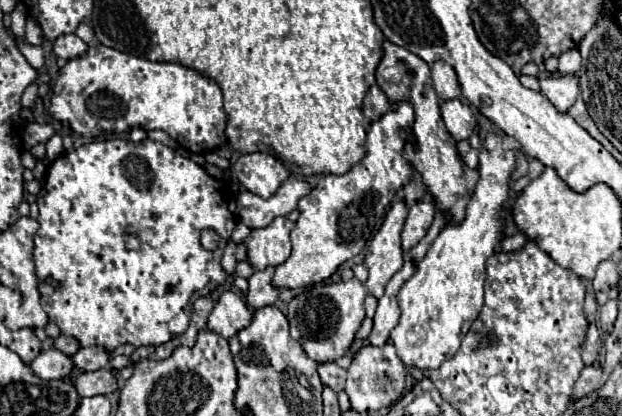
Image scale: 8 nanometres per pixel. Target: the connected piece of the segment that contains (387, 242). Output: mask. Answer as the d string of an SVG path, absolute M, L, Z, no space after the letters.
M403 202L393 204L387 212L383 226L373 236L369 250L365 254L365 266L369 270L369 278L365 282L367 290L381 298L385 284L391 276L403 266L403 250L401 250L401 230L407 218L407 208Z

